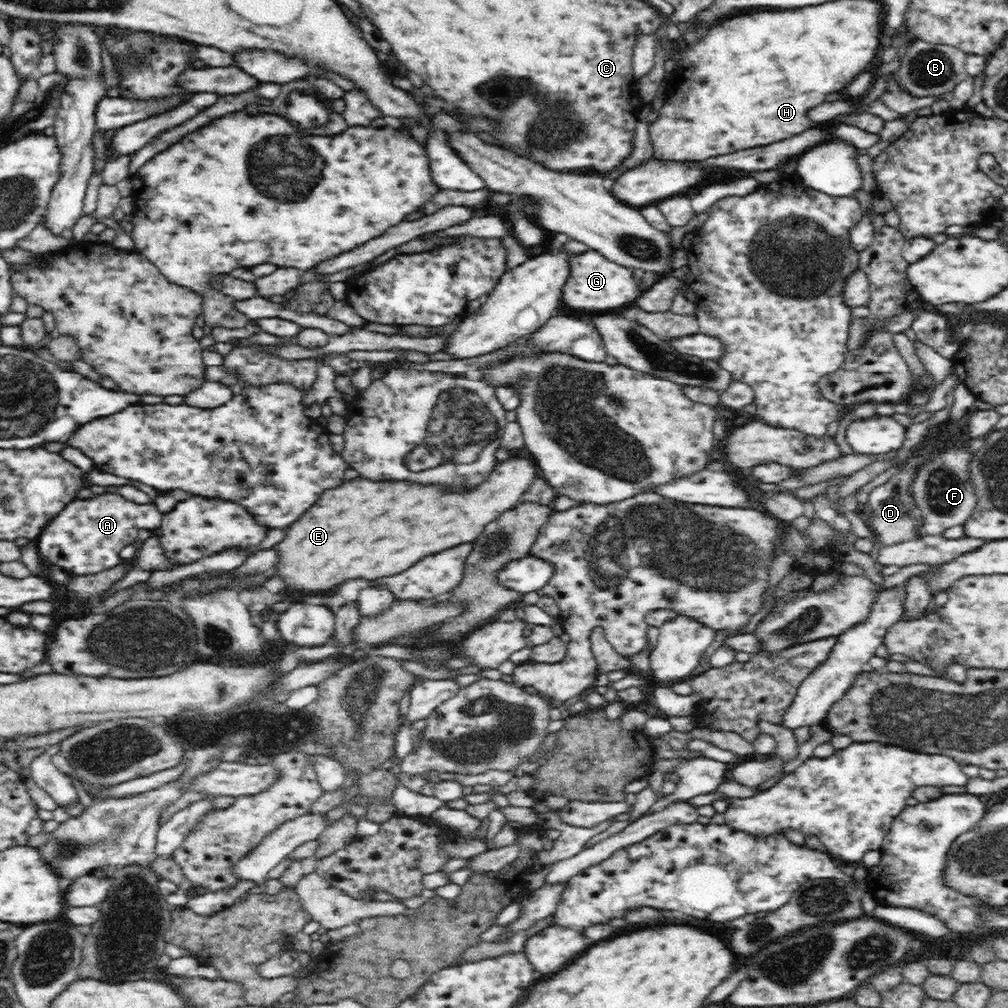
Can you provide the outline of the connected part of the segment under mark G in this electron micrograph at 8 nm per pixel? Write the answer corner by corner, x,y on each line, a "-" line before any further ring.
596,250
580,254
574,258
572,280
568,280
568,284
564,286
564,302
572,308
582,308
582,310
614,310
628,306
642,294
632,271
606,260

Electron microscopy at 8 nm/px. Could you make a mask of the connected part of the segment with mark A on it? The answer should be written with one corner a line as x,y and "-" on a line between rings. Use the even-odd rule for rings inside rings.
102,494
98,498
74,500
64,512
44,528
37,541
40,557
60,566
70,576
99,574
122,564
121,550
138,538
140,529
160,528
163,514
153,503
138,504
120,494

